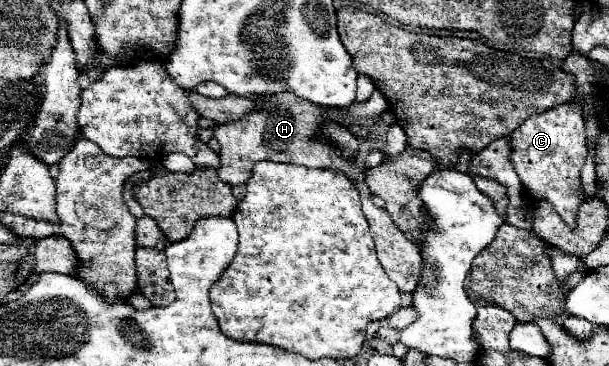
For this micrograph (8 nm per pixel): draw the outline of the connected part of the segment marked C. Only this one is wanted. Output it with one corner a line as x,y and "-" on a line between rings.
568,102
556,106
548,112
530,116
516,132
510,136
512,164
530,200
546,198
552,208
564,218
564,222
574,228
576,212
582,202
580,194
580,170
586,158
586,128
582,116
582,104

